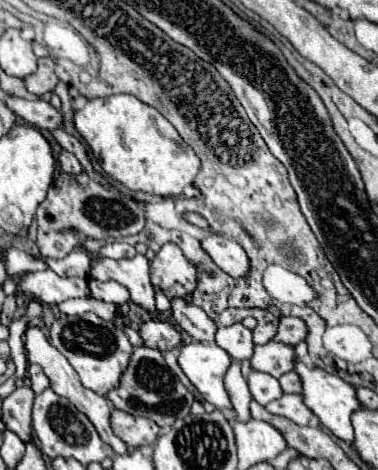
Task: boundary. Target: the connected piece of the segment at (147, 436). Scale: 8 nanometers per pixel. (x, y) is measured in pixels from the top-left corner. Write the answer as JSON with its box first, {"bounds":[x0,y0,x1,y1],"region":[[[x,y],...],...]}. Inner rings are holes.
{"bounds":[112,411,160,447],"region":[[[112,411],[112,431],[116,437],[120,437],[128,447],[140,447],[140,445],[154,445],[156,435],[160,427],[146,419],[146,417],[134,417],[124,411]]]}

